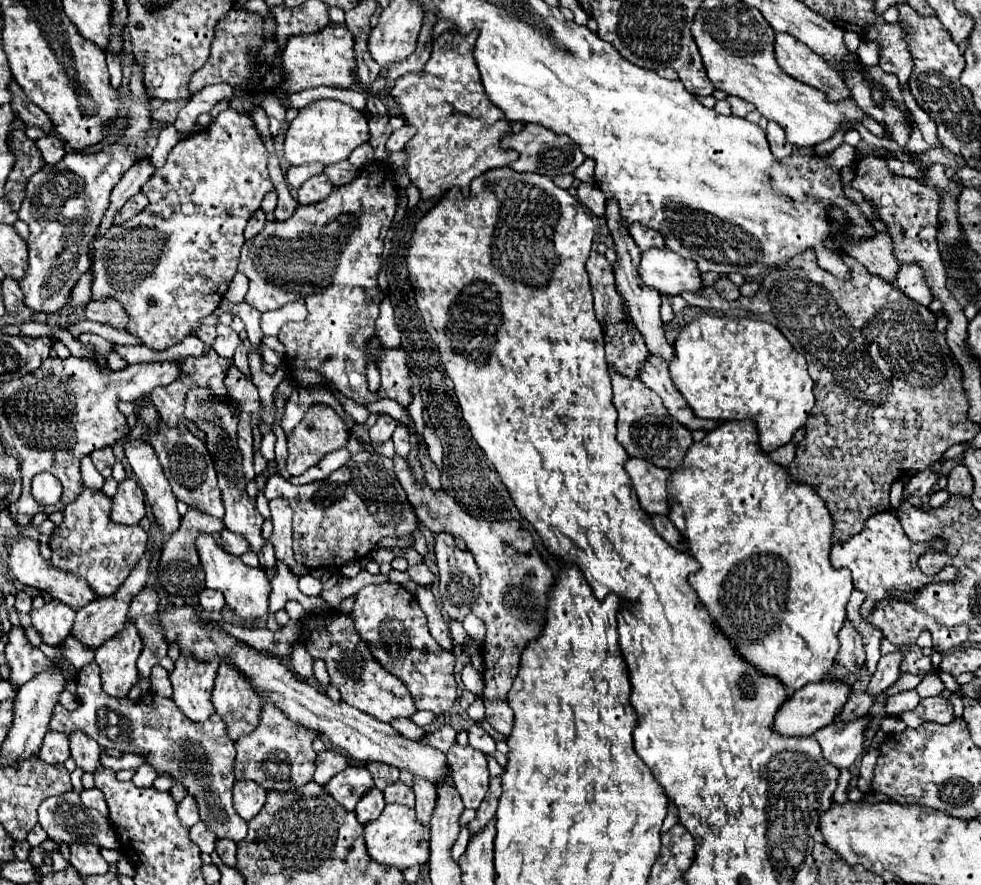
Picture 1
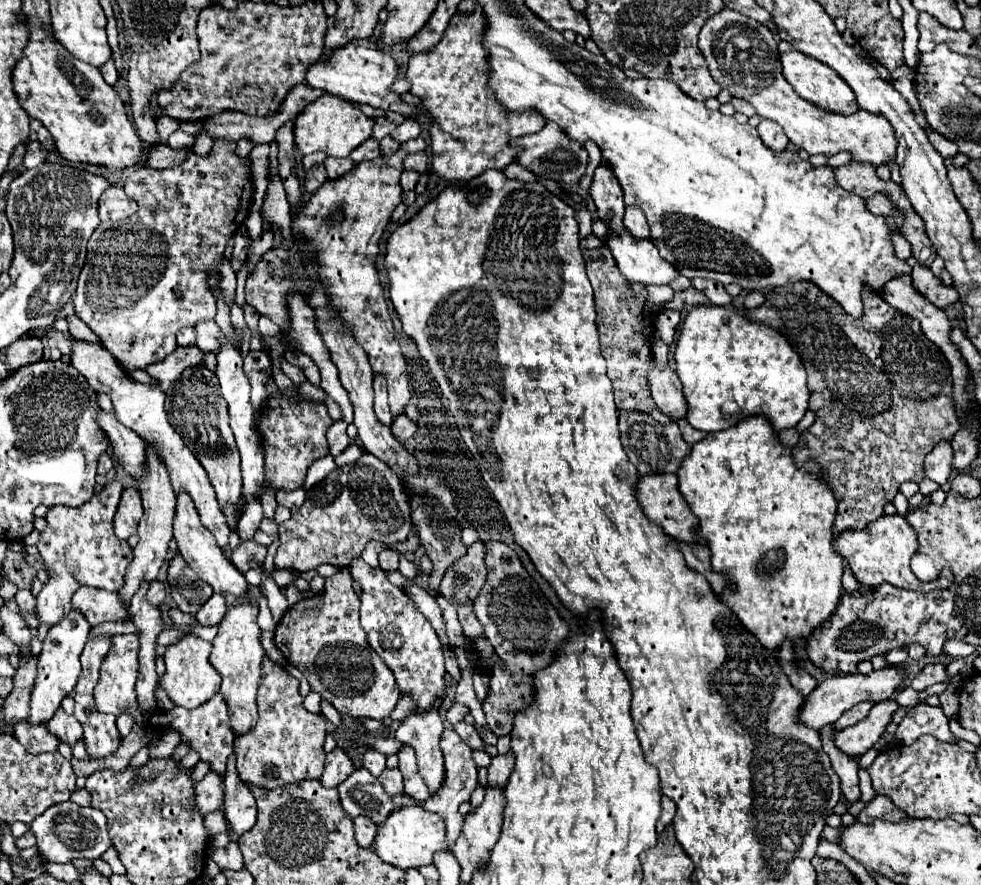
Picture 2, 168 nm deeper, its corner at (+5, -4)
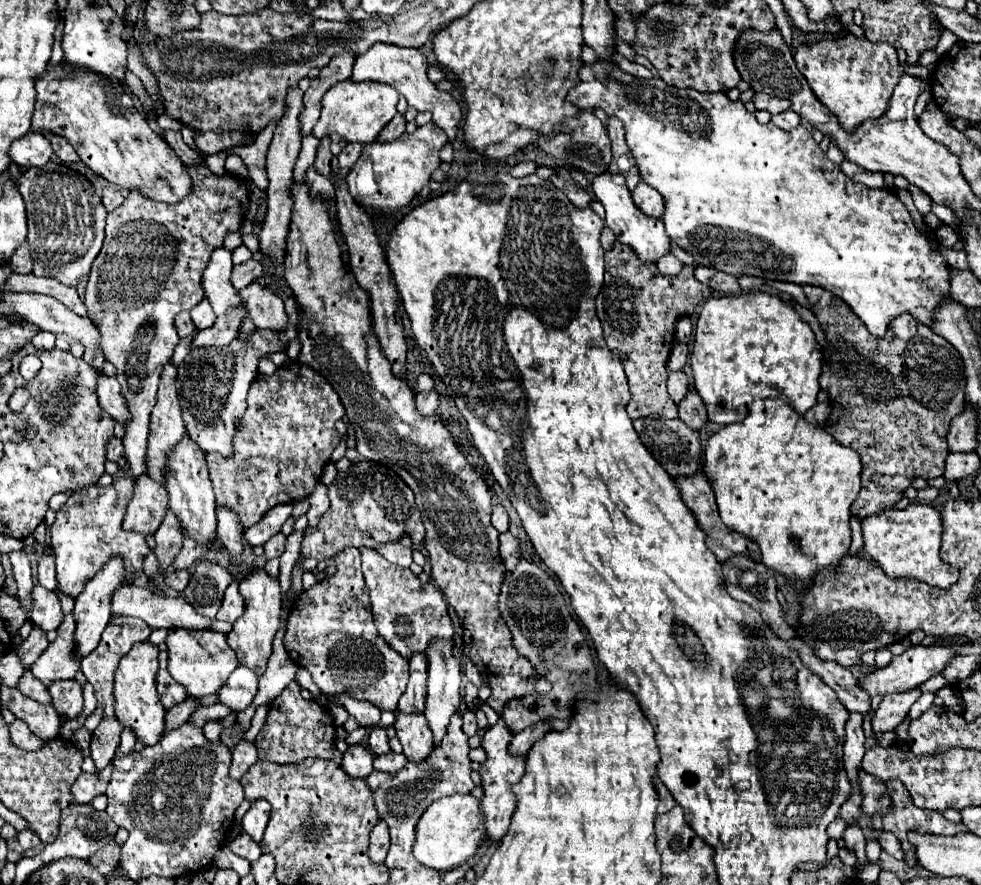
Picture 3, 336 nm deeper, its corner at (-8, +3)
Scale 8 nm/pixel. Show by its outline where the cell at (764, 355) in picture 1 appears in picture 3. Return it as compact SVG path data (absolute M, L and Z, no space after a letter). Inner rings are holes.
M755 292L737 296L709 298L701 308L695 324L695 342L691 352L691 370L695 378L695 390L707 406L709 420L727 426L745 418L743 406L733 408L733 398L739 394L751 394L759 398L781 398L795 408L797 414L805 414L817 404L819 374L821 374L821 346L815 340L813 330L803 322L795 310L777 296Z

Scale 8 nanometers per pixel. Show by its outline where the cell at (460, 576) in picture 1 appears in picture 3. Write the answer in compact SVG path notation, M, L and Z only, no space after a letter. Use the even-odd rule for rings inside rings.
M505 532L499 536L499 556L501 556L503 564L507 564L507 558L521 558L519 540L513 534Z

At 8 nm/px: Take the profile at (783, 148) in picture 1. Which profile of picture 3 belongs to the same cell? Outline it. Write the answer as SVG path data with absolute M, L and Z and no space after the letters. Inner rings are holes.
M785 110L785 112L779 112L779 114L771 116L771 122L773 122L773 124L777 124L779 128L783 128L785 132L789 132L789 130L797 128L801 120L799 120L799 116L797 116L795 112L791 112L791 110Z

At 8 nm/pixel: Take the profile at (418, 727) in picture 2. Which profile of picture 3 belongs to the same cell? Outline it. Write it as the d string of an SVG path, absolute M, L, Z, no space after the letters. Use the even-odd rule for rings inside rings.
M447 640L447 644L431 644L431 656L429 660L429 682L427 682L427 704L425 704L424 715L429 722L429 728L433 732L433 742L439 744L443 736L447 734L447 726L451 716L457 712L461 702L461 662L453 654L453 640Z

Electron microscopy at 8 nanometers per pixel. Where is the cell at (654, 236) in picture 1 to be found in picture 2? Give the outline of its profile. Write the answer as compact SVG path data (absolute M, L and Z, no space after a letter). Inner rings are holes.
M626 207L624 227L626 227L636 239L648 239L648 237L650 237L650 229L648 229L646 217L642 215L642 209L640 209L640 207Z

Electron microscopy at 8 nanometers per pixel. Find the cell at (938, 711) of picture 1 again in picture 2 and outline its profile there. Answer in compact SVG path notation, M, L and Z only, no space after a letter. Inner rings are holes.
M926 703L916 705L898 725L896 741L902 745L914 743L920 735L932 735L946 743L956 743L954 735L948 727L948 717L942 713L940 707L930 707Z

